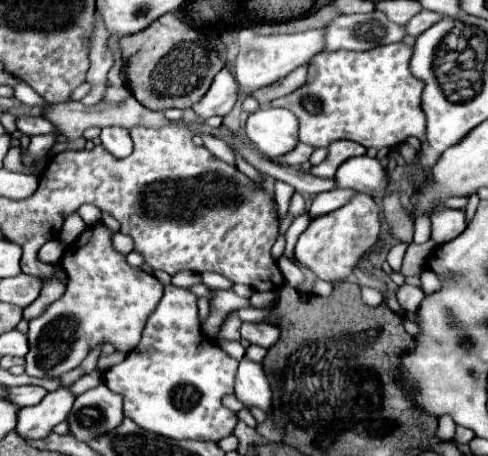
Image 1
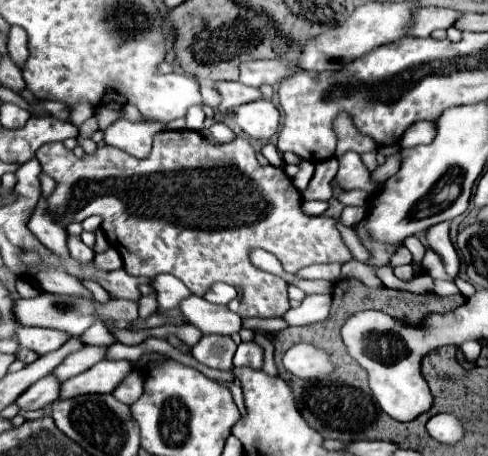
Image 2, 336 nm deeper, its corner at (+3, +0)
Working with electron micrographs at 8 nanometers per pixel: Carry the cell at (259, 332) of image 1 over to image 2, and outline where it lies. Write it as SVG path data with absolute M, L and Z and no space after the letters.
M189 295L179 303L185 319L199 327L203 333L233 335L241 329L241 317L229 311L225 305L211 305L199 295Z

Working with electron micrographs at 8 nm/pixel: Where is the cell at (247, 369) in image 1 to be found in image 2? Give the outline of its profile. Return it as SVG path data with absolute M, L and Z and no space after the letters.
M241 341L237 345L235 357L233 357L235 367L251 367L251 369L261 369L263 365L263 347L257 345L255 341Z

